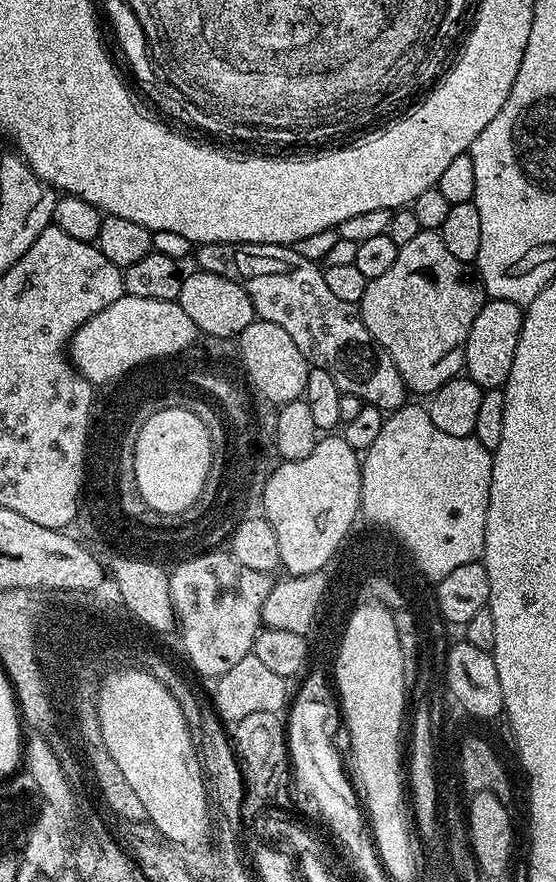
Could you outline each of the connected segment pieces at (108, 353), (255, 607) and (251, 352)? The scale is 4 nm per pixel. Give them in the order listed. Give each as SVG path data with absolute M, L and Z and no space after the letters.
M125 294L106 310L94 314L72 336L76 364L88 372L92 380L104 380L125 372L128 364L155 362L159 355L172 348L183 348L188 340L197 343L198 331L182 306L174 300L134 298Z
M207 556L176 572L173 596L185 625L185 635L179 643L189 662L202 675L215 678L226 674L230 666L242 662L251 653L256 633L262 627L262 606L272 586L273 582L266 582L247 568L237 567L224 556Z
M254 319L238 335L240 342L240 364L248 375L249 385L266 392L271 401L277 406L299 400L303 397L308 369L308 359L298 350L296 343L282 330L282 326L274 326L274 322Z

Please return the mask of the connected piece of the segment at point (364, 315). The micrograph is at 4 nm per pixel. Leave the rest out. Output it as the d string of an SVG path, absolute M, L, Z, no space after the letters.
M421 230L418 238L406 242L398 250L398 258L394 258L394 266L386 270L386 274L374 278L366 286L366 294L362 294L358 311L366 330L370 330L375 344L398 366L398 374L402 374L405 384L413 393L437 392L442 385L461 375L464 368L464 351L466 338L470 334L470 326L474 318L478 318L478 310L484 304L486 293L475 279L468 277L469 269L450 250L446 250L446 242L442 242L439 231Z

